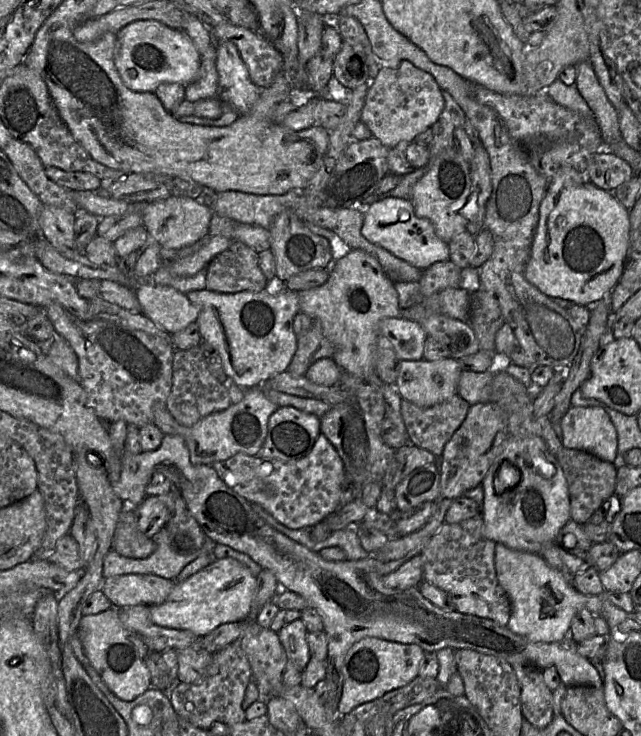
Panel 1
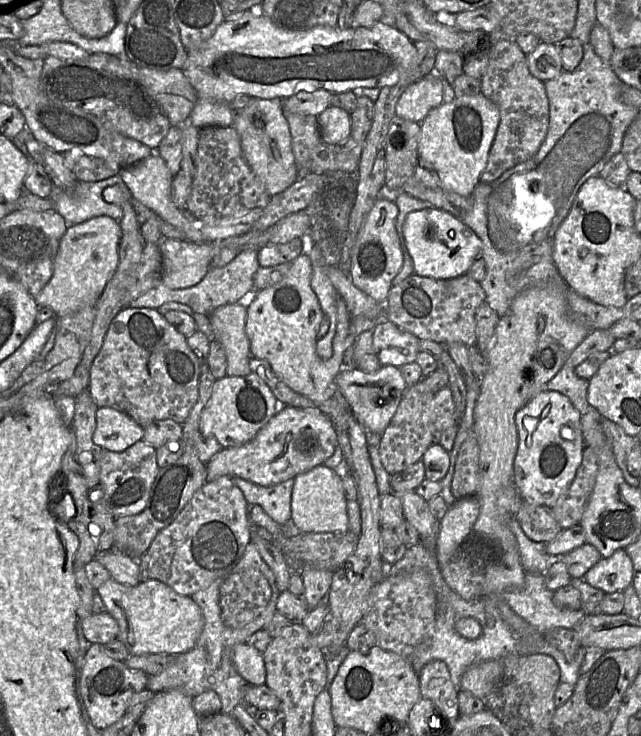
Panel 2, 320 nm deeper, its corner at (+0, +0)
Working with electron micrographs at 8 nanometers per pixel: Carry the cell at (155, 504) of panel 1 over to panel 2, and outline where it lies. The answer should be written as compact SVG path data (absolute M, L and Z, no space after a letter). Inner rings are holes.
M286 405L276 407L276 413L249 442L231 448L221 448L206 463L206 480L214 480L221 476L239 477L261 486L275 485L296 477L317 465L324 463L337 447L337 436L332 420L318 408L299 408Z

